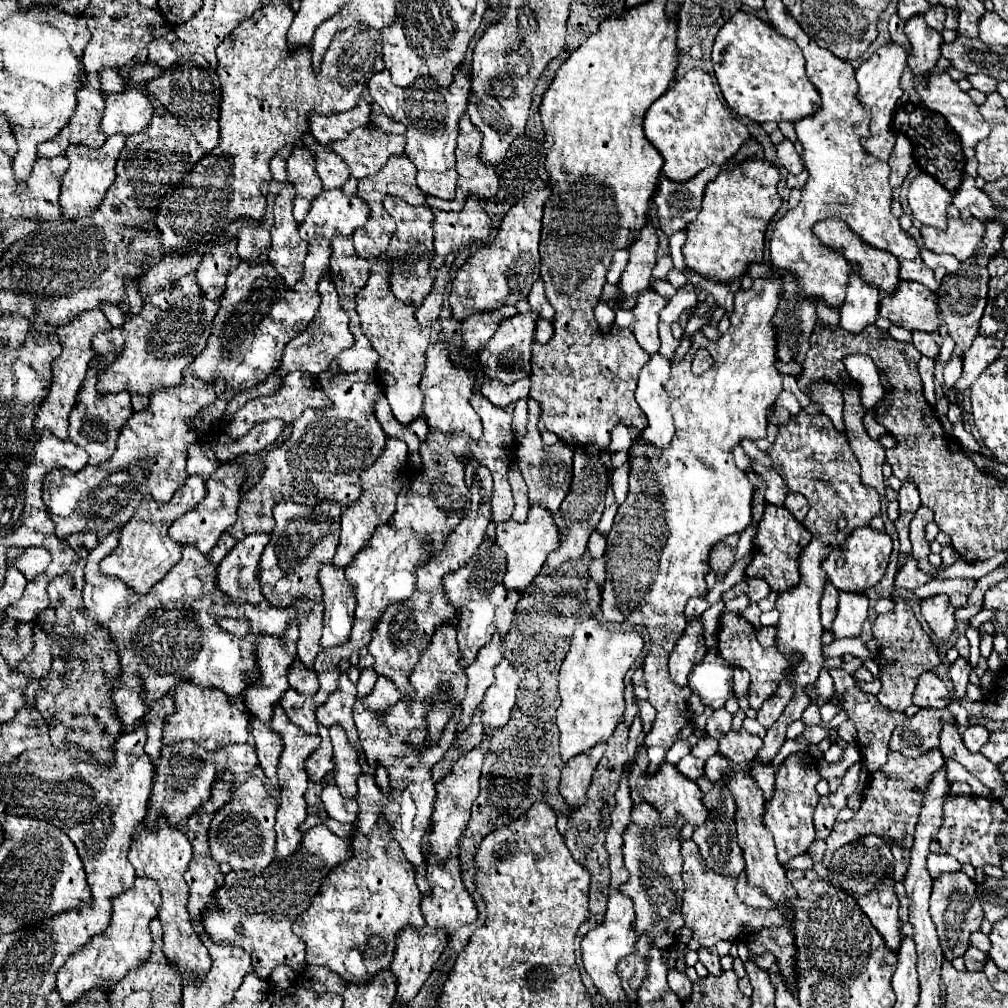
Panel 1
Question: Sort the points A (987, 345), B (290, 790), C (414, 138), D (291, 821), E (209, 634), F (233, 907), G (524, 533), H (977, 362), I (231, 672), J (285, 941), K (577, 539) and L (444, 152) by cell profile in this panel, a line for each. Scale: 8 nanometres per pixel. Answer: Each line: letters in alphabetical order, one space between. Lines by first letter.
A H
B D
C L
E I
F J
G
K

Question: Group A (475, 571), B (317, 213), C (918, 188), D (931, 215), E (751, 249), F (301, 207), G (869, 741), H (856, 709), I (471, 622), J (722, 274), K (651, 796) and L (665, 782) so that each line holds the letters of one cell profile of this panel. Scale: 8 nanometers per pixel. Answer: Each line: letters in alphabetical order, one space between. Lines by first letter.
A I
B
C D
E J
F
G H
K L

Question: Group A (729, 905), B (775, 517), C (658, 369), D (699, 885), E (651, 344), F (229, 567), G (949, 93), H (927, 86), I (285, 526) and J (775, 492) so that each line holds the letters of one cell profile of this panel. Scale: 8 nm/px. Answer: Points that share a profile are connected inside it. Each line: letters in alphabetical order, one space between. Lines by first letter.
A D
B
C
E
F
G H
I
J

